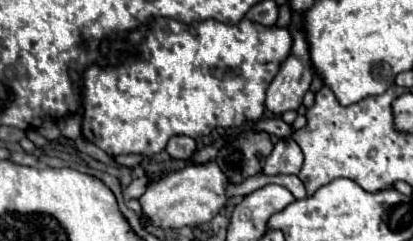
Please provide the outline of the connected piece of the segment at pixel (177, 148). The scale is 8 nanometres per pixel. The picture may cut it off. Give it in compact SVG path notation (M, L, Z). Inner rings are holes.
M172 136L166 144L166 152L174 160L188 160L196 152L196 142L190 136Z

